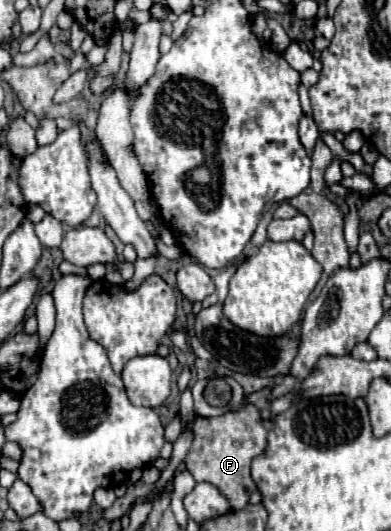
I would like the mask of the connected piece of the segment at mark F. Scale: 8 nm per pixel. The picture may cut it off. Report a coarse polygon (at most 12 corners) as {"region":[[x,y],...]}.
{"region":[[255,406],[199,418],[185,458],[233,510],[257,490],[251,462],[267,450]]}

